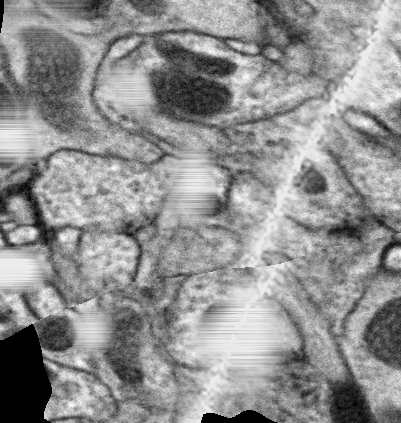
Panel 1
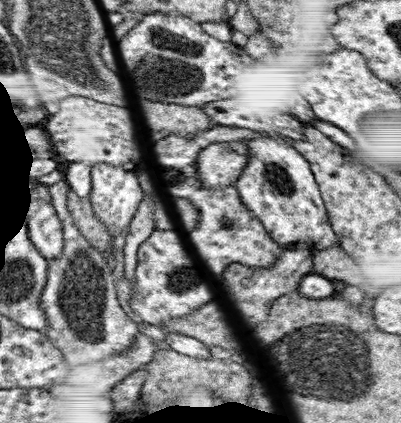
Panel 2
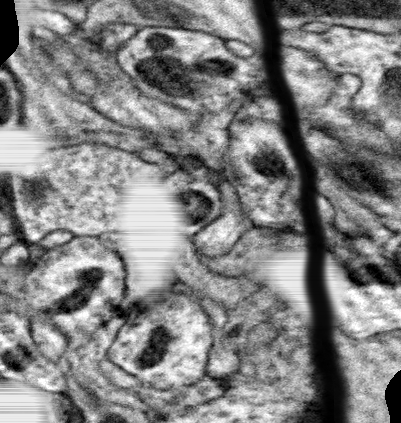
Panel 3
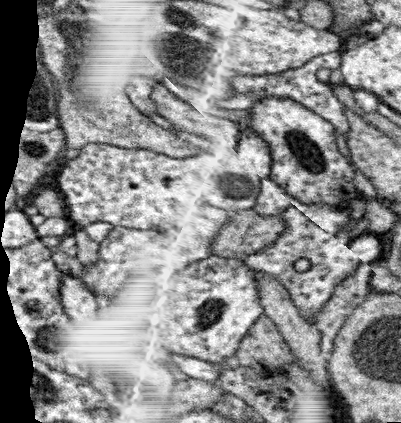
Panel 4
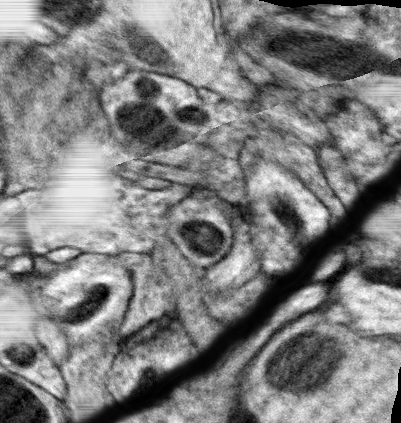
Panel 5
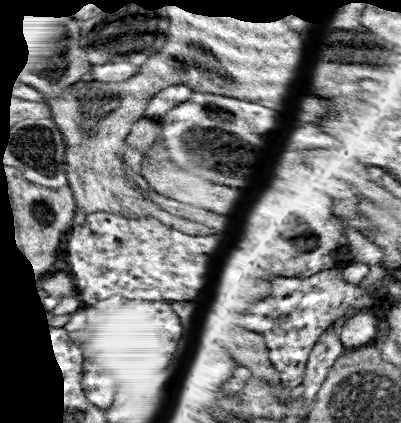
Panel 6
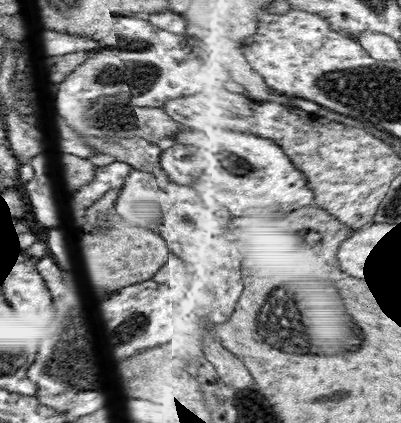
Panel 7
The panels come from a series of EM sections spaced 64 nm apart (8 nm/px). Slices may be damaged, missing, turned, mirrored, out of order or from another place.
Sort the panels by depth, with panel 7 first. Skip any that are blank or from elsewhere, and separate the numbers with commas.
7, 2, 1, 4, 6, 5, 3

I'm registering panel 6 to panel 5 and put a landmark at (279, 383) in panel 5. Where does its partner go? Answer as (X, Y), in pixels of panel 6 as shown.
(342, 420)

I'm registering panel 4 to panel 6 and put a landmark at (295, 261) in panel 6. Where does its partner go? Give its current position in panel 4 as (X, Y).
(300, 180)

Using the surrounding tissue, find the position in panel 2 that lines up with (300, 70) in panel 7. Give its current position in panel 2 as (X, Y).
(342, 105)

